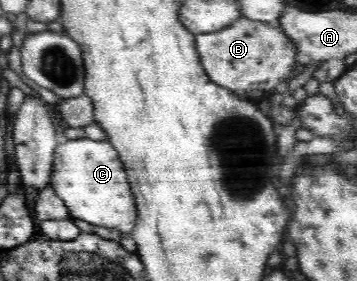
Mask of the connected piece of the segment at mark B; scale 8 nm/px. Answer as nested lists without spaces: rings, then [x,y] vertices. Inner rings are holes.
[[[242,16],[225,28],[196,34],[195,44],[203,68],[210,79],[234,90],[242,99],[258,104],[274,87],[293,77],[298,63],[298,44],[292,41],[280,25]]]

